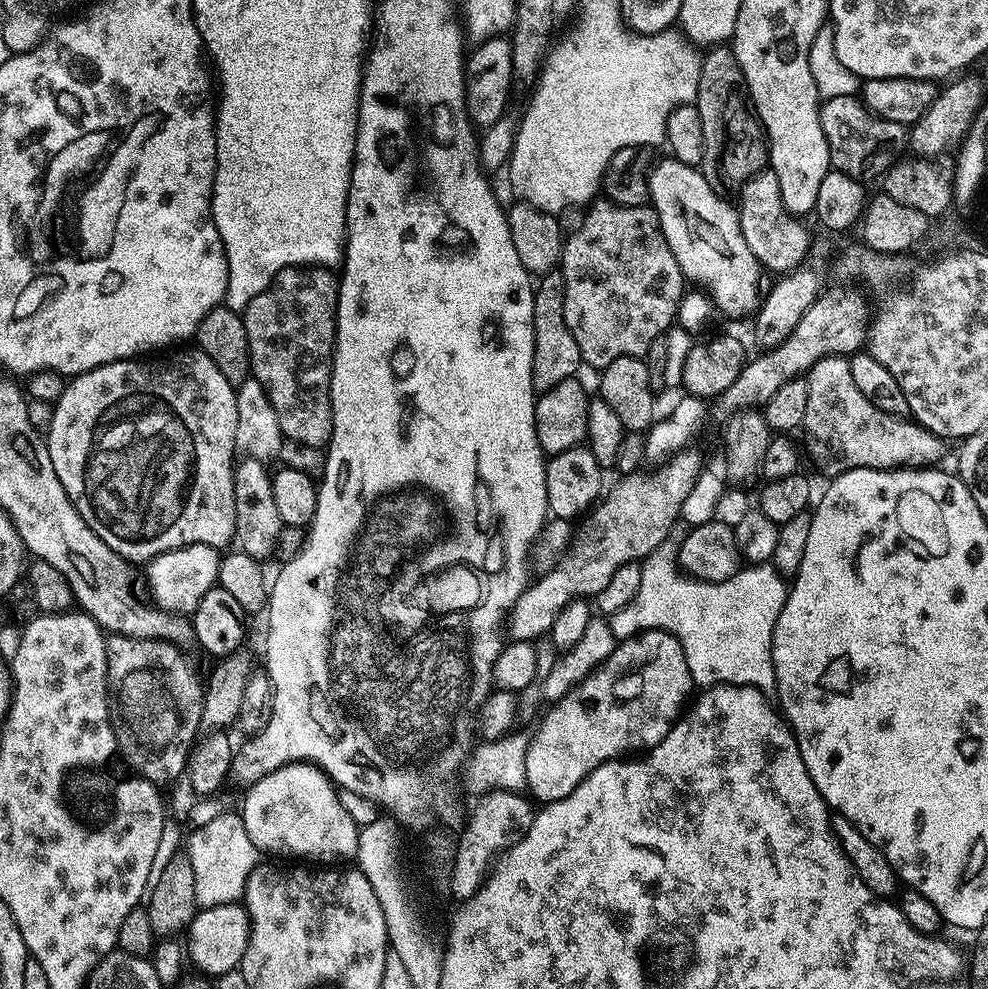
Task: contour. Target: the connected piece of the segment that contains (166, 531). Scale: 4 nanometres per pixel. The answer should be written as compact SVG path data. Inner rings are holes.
M188 346L185 352L176 352L169 360L148 360L152 358L133 358L130 360L119 360L118 362L110 362L106 366L98 366L94 370L84 372L80 376L71 377L65 383L64 393L56 399L56 403L52 409L52 421L46 430L46 443L50 450L50 462L54 462L54 474L58 474L58 482L62 482L62 486L66 490L66 494L70 498L70 502L78 510L78 514L82 514L82 518L86 522L86 526L90 526L90 530L94 530L94 534L98 534L98 538L102 538L102 542L106 542L106 546L110 546L110 550L114 550L118 555L125 556L127 560L133 562L147 562L156 556L161 556L163 552L169 552L175 548L182 546L190 546L191 544L205 544L217 550L224 550L229 547L228 543L233 543L236 535L236 527L234 526L234 461L237 459L236 435L238 434L238 402L236 401L236 388L230 382L226 382L226 377L222 375L222 370L218 370L218 366L214 366L214 361L201 352L199 347Z

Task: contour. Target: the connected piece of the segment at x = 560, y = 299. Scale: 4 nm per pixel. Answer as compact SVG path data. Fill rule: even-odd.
M558 270L543 273L534 288L534 366L532 367L532 386L537 393L558 386L558 382L573 379L576 367L582 361L578 342L566 326L566 282Z

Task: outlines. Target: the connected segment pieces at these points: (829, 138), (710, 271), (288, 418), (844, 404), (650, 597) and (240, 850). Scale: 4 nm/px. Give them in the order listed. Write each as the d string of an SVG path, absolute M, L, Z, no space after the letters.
M856 96L827 97L820 105L820 121L832 168L861 182L879 181L903 153L900 151L910 144L910 132L905 125L875 116Z
M671 158L655 161L651 175L648 176L650 186L650 204L660 216L662 234L674 254L678 258L678 266L682 270L685 281L692 280L697 289L703 290L711 303L721 308L728 316L748 316L759 309L762 299L760 275L762 269L758 258L750 254L750 246L746 246L746 238L740 229L740 214L735 207L727 204L721 193L715 192L706 182L703 171L699 167L691 168Z
M328 266L283 268L242 313L250 350L251 379L262 382L285 440L323 449L332 437L332 356L336 353L336 307L340 297L337 273Z
M842 356L822 358L806 373L806 379L808 397L802 435L808 443L809 458L822 475L835 478L841 476L843 472L859 468L895 470L898 468L931 468L939 465L939 460L944 456L945 437L935 436L930 429L922 427L911 418L891 416L878 410L878 406L874 406L870 398L865 398L858 391L858 385L850 375L850 359Z
M669 538L662 541L640 564L642 586L640 594L640 624L660 624L657 632L669 632L682 646L686 654L686 666L690 666L693 685L748 684L765 694L775 693L776 675L772 661L772 639L778 614L788 597L789 585L771 563L744 566L739 572L722 582L711 584L685 574L679 563L680 540Z
M226 810L218 818L193 829L191 834L186 842L186 855L194 868L197 907L213 908L237 903L243 897L245 882L260 858L259 849L246 833L243 817Z

